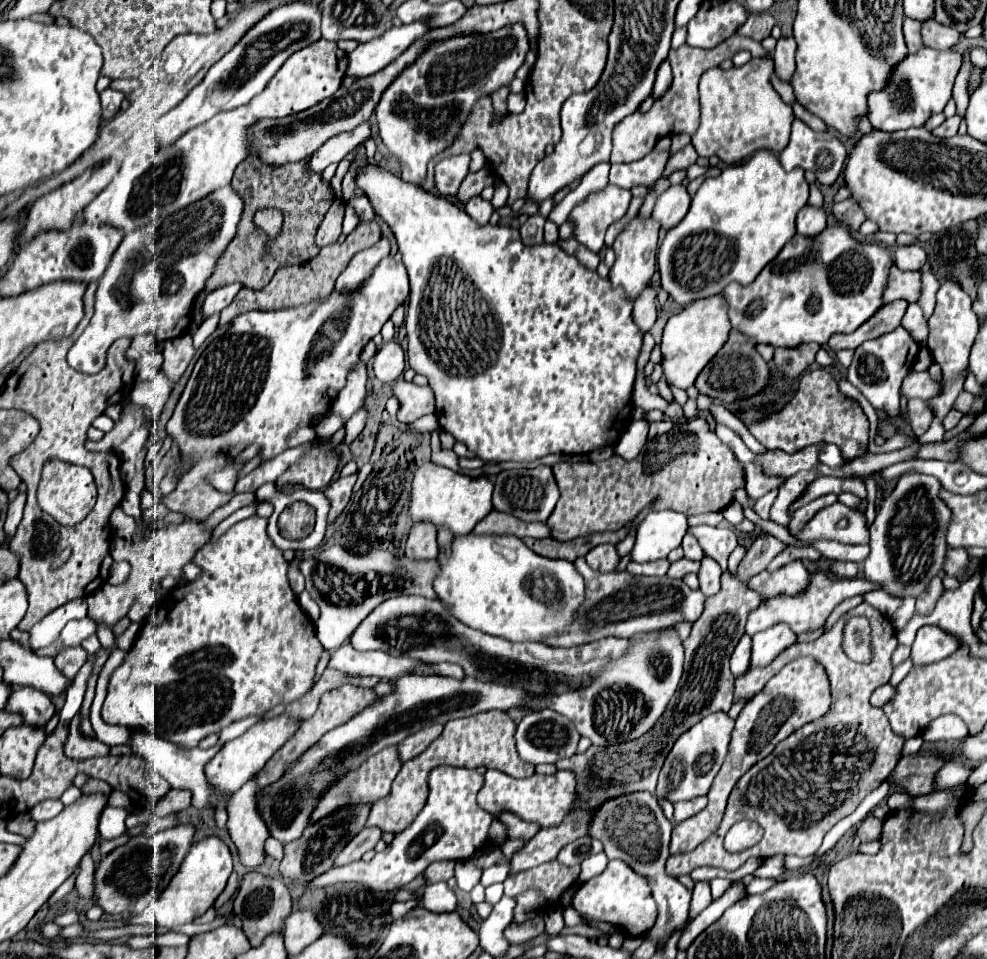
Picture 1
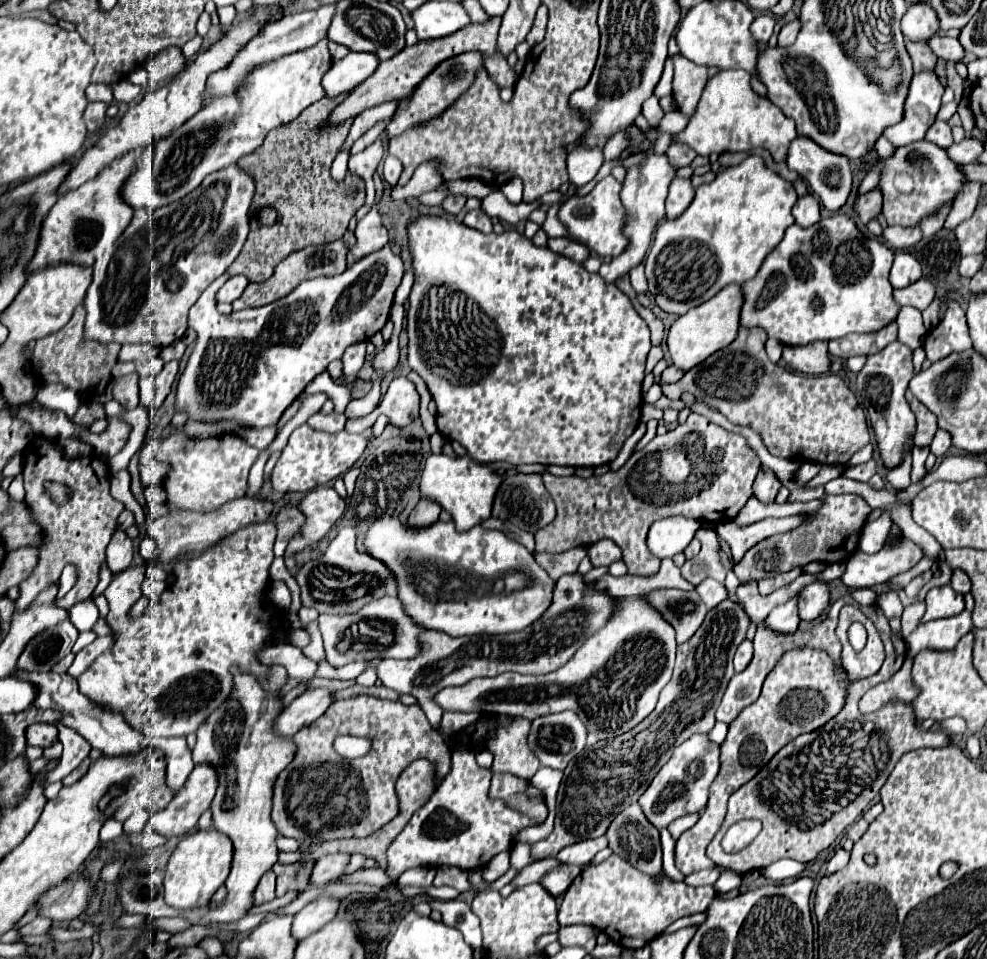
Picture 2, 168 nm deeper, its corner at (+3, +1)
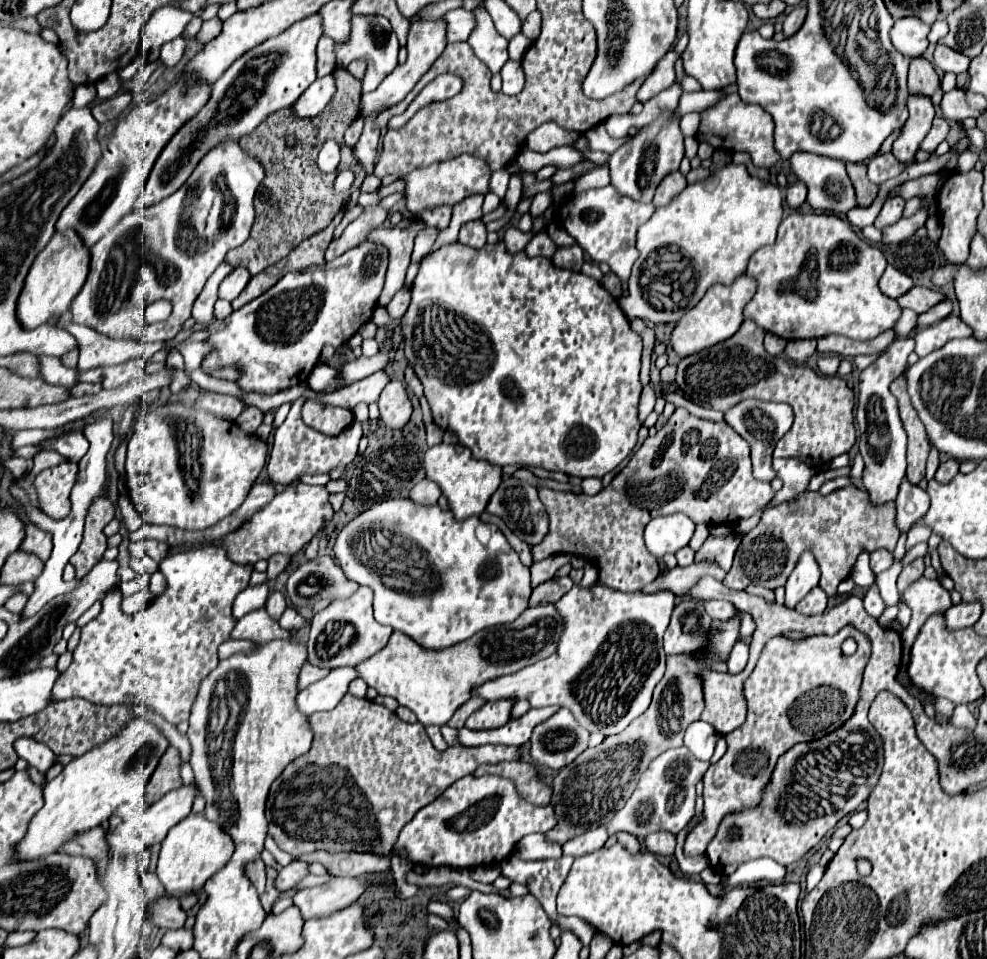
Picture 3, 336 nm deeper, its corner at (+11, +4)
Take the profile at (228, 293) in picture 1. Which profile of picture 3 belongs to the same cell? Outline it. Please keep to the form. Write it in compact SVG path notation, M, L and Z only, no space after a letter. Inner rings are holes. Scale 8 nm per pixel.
M237 267L231 271L231 275L227 275L221 285L219 285L219 297L221 299L227 299L227 301L233 301L243 289L245 289L245 283L249 281L249 273L245 273L243 267Z

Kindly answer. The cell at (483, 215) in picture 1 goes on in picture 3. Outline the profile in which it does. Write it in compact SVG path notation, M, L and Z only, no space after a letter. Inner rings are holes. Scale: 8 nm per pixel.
M475 219L475 221L467 221L461 231L459 231L459 241L465 243L465 245L471 245L471 247L483 247L485 241L487 241L487 229L485 229L485 223L481 219Z

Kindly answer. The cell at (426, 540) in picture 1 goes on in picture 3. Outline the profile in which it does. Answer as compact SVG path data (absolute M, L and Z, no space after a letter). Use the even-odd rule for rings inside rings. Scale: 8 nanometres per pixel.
M423 479L421 483L417 483L411 493L409 493L409 499L417 505L423 505L423 507L429 507L429 505L435 505L437 499L441 497L441 491L437 485L433 485L431 481Z

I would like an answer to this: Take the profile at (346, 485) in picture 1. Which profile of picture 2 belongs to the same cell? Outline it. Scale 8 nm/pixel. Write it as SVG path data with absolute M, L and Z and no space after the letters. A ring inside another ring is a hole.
M319 486L305 494L305 498L297 504L297 508L305 514L303 528L289 540L287 556L303 550L309 544L319 542L331 526L343 516L345 502L337 496L331 486Z

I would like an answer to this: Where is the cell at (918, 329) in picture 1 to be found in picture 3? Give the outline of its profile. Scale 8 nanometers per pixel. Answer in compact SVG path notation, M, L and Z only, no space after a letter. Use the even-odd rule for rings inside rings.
M903 309L901 317L897 319L897 323L893 327L895 337L901 339L901 341L907 339L913 333L913 329L915 329L915 321L917 321L917 313L915 311L909 311L909 309Z

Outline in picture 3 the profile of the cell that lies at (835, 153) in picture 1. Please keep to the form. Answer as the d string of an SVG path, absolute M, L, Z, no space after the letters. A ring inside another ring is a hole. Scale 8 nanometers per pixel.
M797 151L797 153L791 155L789 165L791 165L791 171L795 173L795 177L807 185L807 191L809 191L807 201L813 209L829 211L829 213L847 213L851 207L857 205L855 191L853 191L853 185L851 185L849 177L847 177L843 161Z

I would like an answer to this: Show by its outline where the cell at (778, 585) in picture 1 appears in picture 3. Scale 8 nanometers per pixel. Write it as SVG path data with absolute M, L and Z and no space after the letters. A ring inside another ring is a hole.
M821 587L811 589L795 607L795 611L799 611L801 615L817 615L823 613L827 609L827 593Z

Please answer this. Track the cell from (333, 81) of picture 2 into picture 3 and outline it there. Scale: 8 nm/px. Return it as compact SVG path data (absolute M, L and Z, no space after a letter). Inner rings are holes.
M329 73L321 79L315 79L309 85L305 95L301 95L301 99L293 105L293 111L295 115L315 117L325 109L325 105L333 99L333 95L335 95L335 73Z

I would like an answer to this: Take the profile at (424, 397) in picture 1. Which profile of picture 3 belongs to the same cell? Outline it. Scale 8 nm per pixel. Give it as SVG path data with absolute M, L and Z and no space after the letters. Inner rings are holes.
M389 381L379 397L379 411L381 421L391 429L401 429L409 417L411 417L411 401L405 391L405 383L401 381Z

